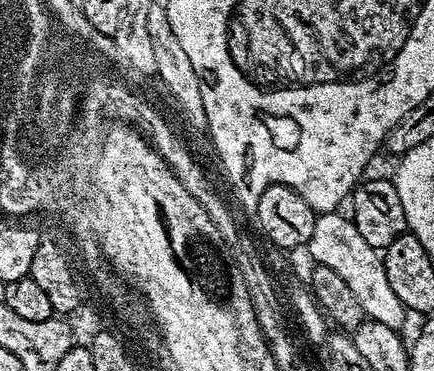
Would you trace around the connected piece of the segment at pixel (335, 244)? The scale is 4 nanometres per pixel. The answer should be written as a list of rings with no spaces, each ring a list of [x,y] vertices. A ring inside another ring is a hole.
[[[339,211],[322,212],[317,215],[313,236],[308,240],[306,252],[313,256],[316,264],[326,266],[350,286],[350,294],[358,298],[358,306],[369,320],[380,320],[381,324],[399,333],[410,313],[398,298],[388,291],[388,272],[384,268],[381,253],[371,248],[360,236],[355,222]]]

